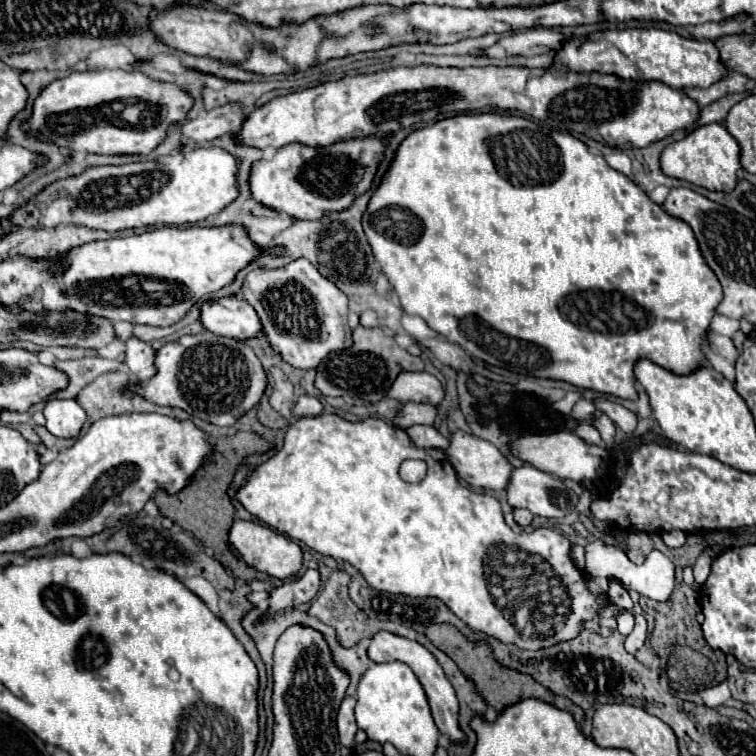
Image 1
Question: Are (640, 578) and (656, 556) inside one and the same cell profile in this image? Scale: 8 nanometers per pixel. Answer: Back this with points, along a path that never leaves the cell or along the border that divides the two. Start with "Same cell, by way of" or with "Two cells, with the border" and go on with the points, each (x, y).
Same cell, by way of (650, 568)

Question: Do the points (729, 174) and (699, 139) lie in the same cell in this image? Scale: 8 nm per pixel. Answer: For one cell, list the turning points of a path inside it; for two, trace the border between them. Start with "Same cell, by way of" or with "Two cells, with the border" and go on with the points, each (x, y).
Same cell, by way of (730, 172), (715, 147)

